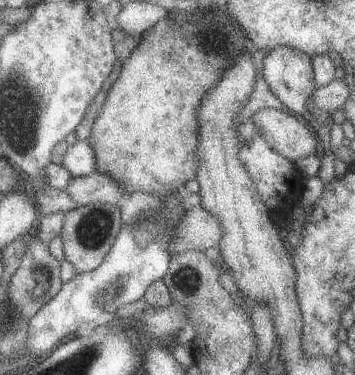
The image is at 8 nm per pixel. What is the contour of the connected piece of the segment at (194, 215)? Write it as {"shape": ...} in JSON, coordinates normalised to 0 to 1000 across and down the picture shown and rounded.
{"shape":[[[563,547],[527,560],[507,576],[487,645],[476,651],[482,680],[510,677],[521,667],[577,669],[608,661],[623,635],[623,592],[572,560]]]}

